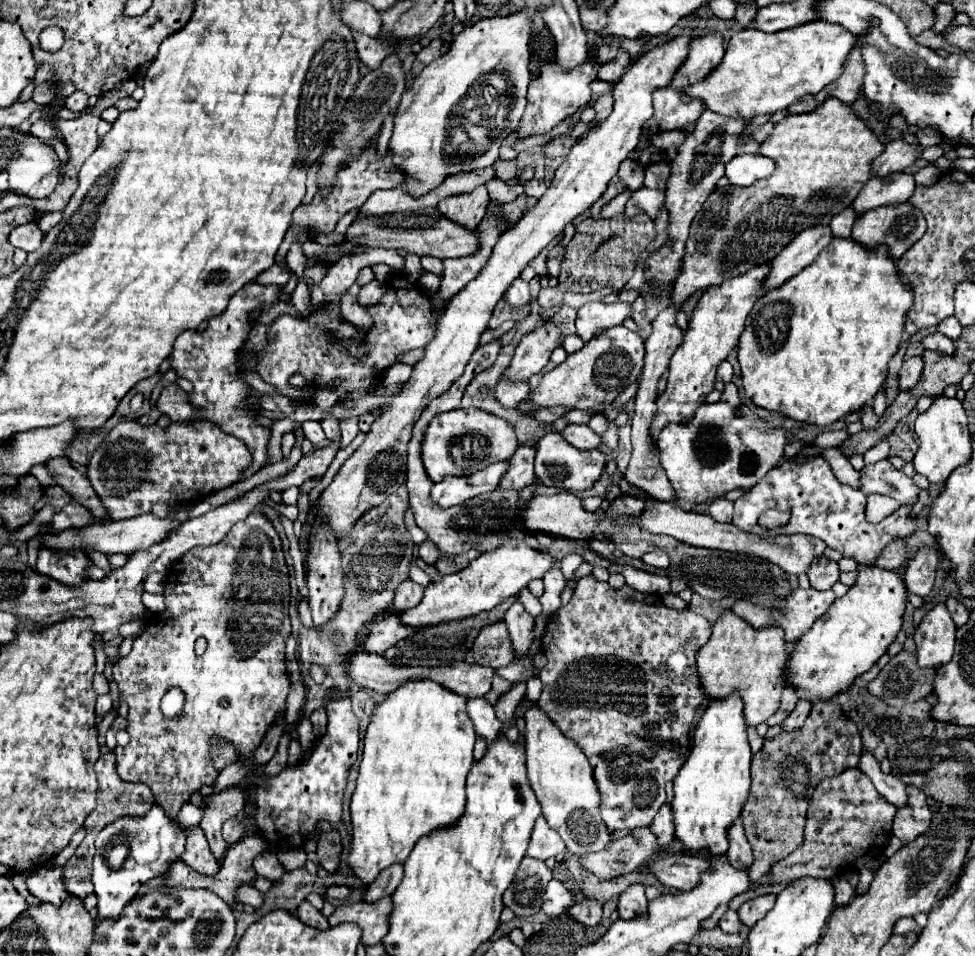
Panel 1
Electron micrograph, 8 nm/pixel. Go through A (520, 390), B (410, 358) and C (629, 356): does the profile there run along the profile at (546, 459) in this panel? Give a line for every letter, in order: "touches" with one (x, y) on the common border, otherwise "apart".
A: apart
B: apart
C: apart

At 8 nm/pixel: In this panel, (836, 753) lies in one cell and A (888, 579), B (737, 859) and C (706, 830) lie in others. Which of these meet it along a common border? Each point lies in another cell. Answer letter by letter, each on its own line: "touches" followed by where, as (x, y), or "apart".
A: touches (823, 700)
B: touches (747, 839)
C: touches (749, 786)

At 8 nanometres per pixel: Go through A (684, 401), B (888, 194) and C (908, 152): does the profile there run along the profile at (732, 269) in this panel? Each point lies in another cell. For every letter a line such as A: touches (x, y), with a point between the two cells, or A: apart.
A: touches (736, 275)
B: touches (861, 189)
C: touches (876, 157)

